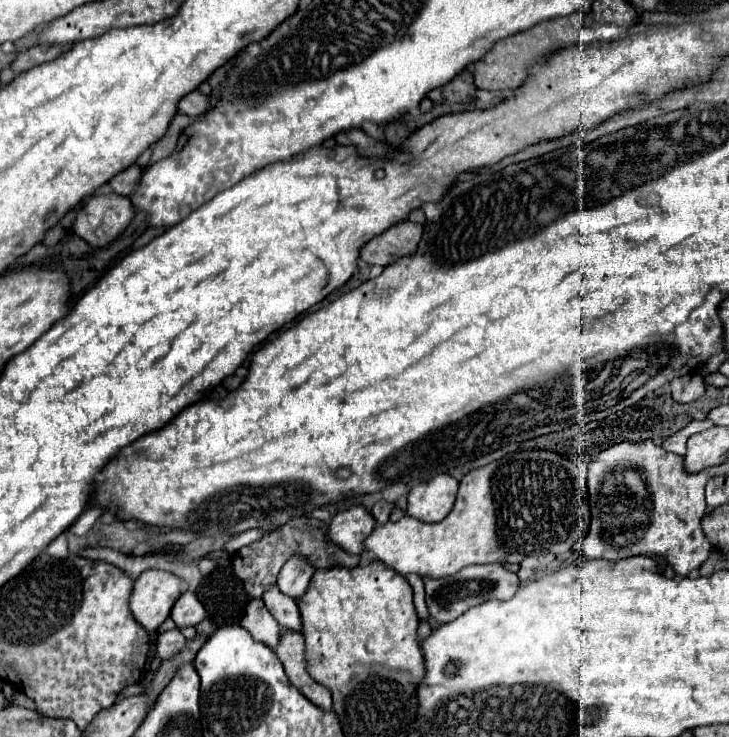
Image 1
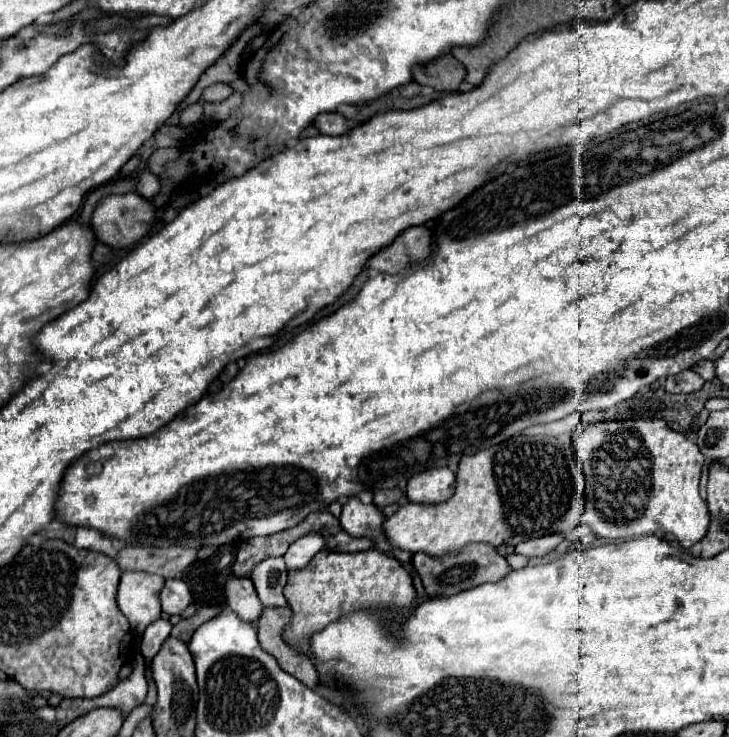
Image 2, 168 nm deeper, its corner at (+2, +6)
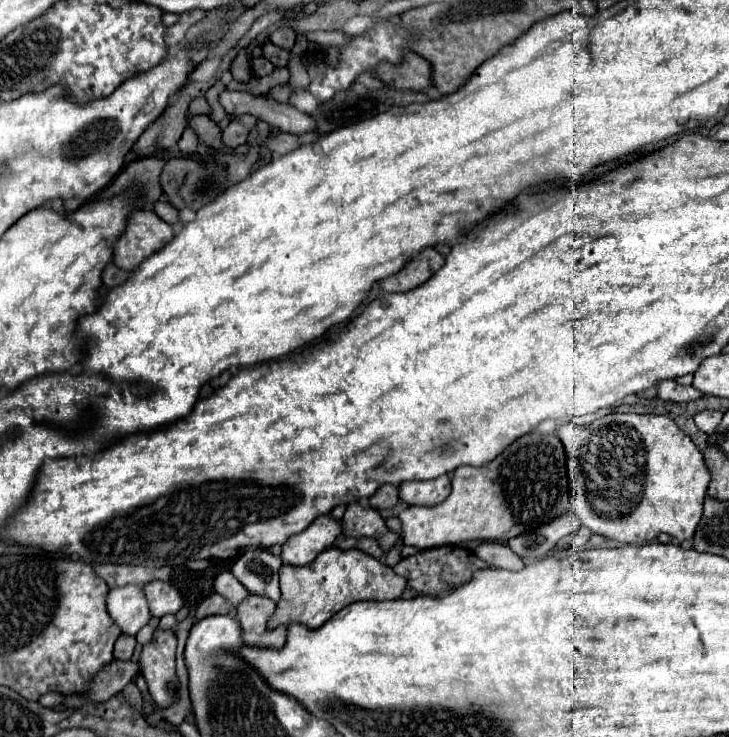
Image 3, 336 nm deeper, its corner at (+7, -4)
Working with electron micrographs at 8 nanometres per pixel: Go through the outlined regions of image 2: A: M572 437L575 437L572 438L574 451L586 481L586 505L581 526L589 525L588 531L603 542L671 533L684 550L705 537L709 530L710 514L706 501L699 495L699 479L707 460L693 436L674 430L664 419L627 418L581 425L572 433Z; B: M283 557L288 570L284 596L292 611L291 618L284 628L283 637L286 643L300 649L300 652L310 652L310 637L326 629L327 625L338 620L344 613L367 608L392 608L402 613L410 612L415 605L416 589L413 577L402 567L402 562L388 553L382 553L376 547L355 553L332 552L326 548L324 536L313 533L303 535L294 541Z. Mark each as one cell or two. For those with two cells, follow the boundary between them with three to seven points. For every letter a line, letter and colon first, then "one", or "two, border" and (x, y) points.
A: one
B: two, border (325, 548), (301, 568), (288, 570)

